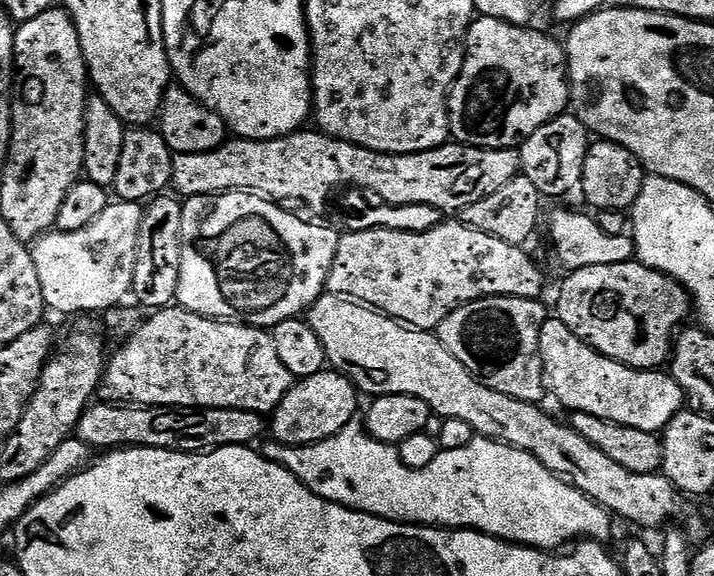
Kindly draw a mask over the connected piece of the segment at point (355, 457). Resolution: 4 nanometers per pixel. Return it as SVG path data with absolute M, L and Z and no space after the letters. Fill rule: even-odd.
M353 422L337 436L323 440L320 444L307 444L305 448L289 448L286 444L268 442L262 448L262 455L290 470L290 474L297 476L311 492L324 500L398 524L484 532L487 536L497 536L510 544L522 544L525 548L541 550L560 550L563 544L571 545L581 538L604 542L612 532L613 521L609 513L589 496L548 472L546 466L538 462L538 458L522 450L497 444L494 440L477 438L462 450L441 450L428 468L410 470L393 445L378 442L358 425Z

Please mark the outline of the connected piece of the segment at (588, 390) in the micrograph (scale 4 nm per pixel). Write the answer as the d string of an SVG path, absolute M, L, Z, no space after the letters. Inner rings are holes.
M548 318L544 321L540 331L540 357L544 363L547 391L551 395L553 392L557 402L562 407L568 408L569 413L594 414L594 418L630 426L634 430L646 430L660 434L678 413L685 411L686 401L682 386L667 371L631 368L614 362L598 350L591 348L585 340L578 339L558 318Z

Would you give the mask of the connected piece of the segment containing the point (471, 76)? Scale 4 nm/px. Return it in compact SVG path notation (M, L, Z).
M489 16L473 19L468 28L464 65L448 94L448 127L455 143L467 144L469 148L519 149L534 130L569 111L570 85L565 45L534 29Z

